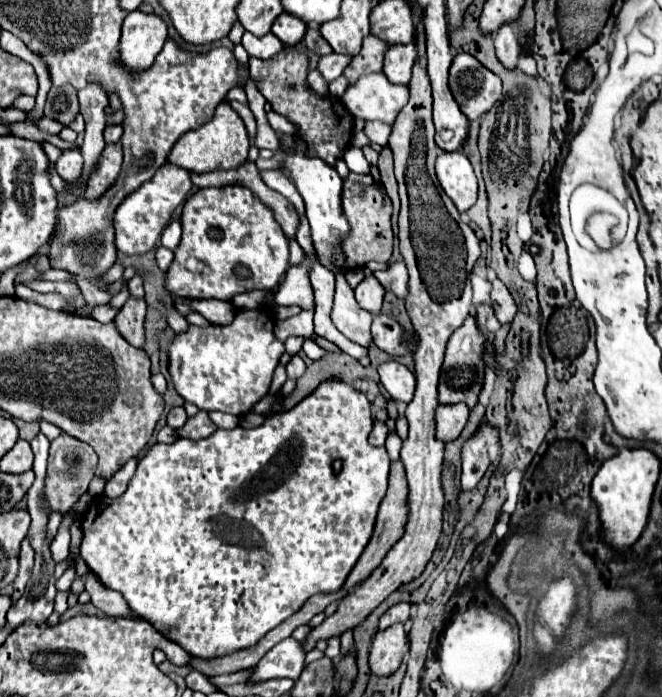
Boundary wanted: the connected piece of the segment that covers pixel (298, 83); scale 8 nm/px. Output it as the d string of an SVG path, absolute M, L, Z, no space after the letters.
M285 47L275 57L263 61L257 57L249 57L251 77L257 81L265 99L273 105L273 111L285 115L291 123L297 125L299 137L307 141L309 155L317 155L325 159L329 165L335 165L337 157L343 155L353 127L353 117L345 111L343 103L335 97L317 97L305 87L307 77L307 55L297 53L295 47Z

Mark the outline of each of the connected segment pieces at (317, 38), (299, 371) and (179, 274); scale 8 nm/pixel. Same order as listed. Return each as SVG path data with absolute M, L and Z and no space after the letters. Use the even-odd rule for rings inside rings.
M309 27L309 29L307 29L305 45L307 45L307 49L309 49L309 51L315 51L317 55L329 55L329 53L333 53L331 45L323 39L323 35L319 33L319 29L317 29L317 27Z
M293 355L291 361L287 363L285 371L287 371L287 377L289 377L289 379L299 379L299 377L305 373L305 363L303 363L303 359L301 359L299 355Z
M219 187L219 189L199 189L183 205L181 213L183 237L175 249L175 259L167 271L167 289L179 297L189 299L221 299L231 301L235 293L245 293L253 289L273 289L279 285L281 275L289 265L289 243L273 213L259 203L259 199L247 187ZM195 257L203 263L201 271L191 271L187 261Z

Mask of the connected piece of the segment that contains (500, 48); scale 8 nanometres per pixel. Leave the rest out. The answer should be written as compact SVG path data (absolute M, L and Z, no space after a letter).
M509 23L499 27L499 31L495 31L495 35L493 35L493 41L495 41L495 51L497 51L499 61L505 67L513 69L517 65L517 57L521 53L521 47L519 47L519 41L517 41L513 27Z

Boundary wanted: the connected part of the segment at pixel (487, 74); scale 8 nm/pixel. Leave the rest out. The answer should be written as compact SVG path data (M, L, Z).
M459 53L453 59L449 87L469 121L485 115L501 99L501 79L469 53Z

